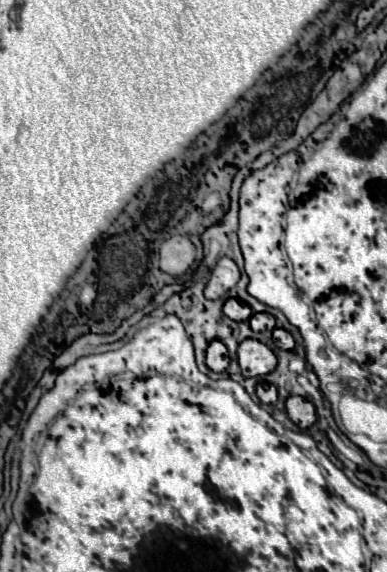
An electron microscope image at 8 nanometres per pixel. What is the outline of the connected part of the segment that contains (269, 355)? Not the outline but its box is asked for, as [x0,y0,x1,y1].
[239,339,277,377]

